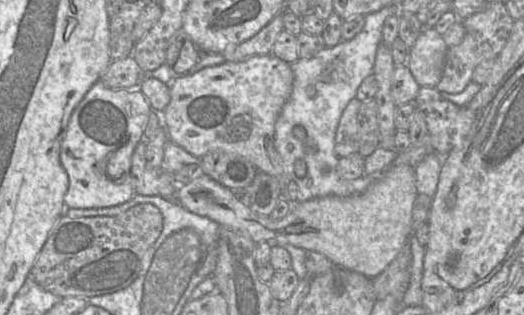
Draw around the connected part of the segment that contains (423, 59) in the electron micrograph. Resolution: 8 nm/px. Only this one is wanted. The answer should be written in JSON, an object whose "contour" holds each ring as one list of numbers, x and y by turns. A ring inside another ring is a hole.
{"contour":[[425,27,408,50,407,60,402,65,409,68,420,87,436,87,443,73,447,50,442,35,431,27]]}

